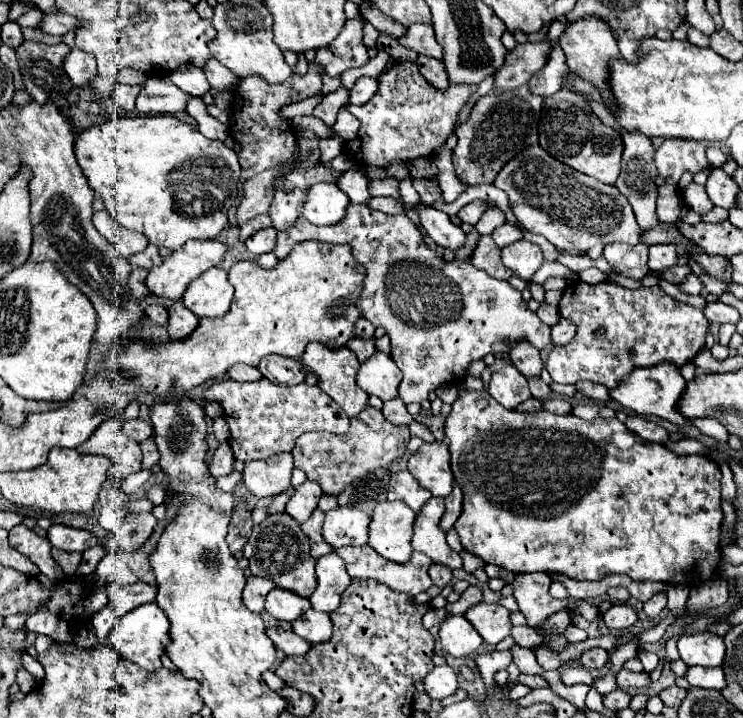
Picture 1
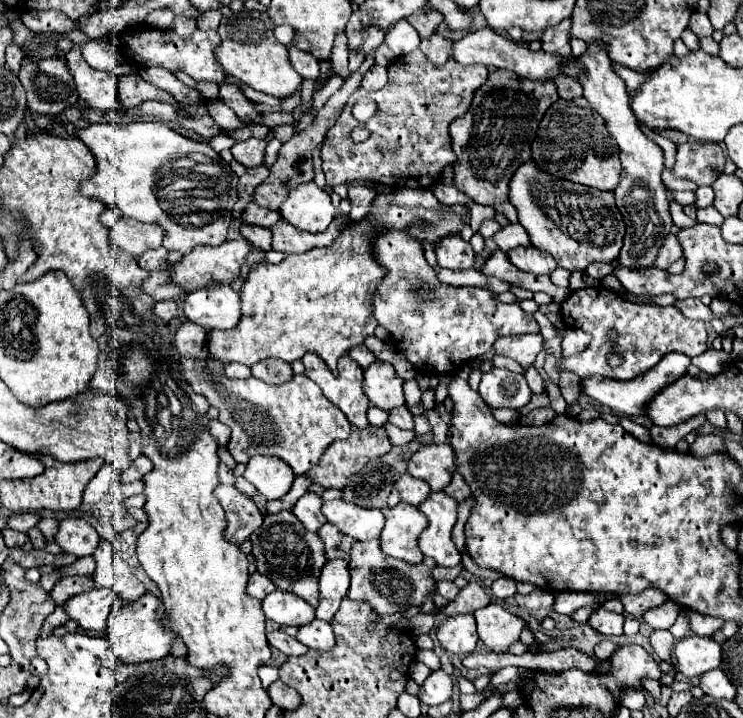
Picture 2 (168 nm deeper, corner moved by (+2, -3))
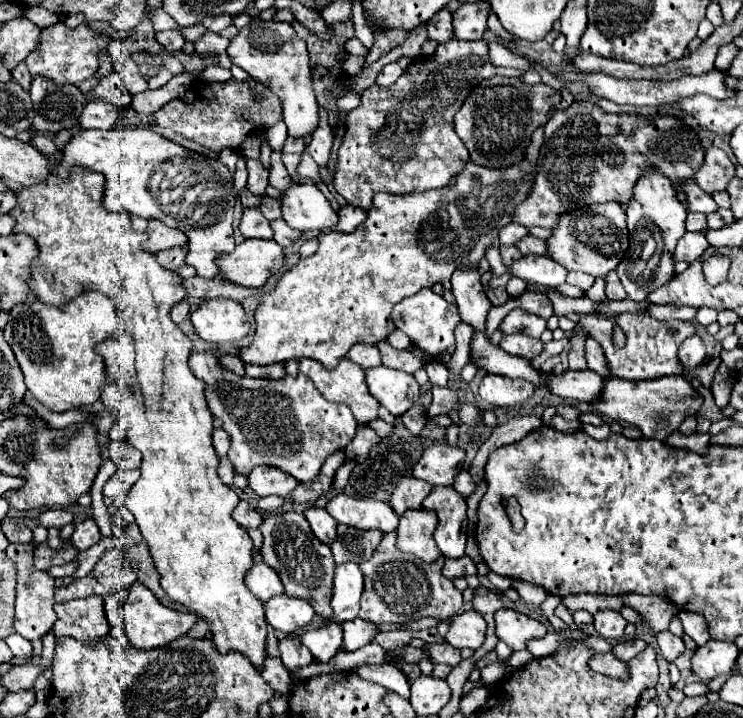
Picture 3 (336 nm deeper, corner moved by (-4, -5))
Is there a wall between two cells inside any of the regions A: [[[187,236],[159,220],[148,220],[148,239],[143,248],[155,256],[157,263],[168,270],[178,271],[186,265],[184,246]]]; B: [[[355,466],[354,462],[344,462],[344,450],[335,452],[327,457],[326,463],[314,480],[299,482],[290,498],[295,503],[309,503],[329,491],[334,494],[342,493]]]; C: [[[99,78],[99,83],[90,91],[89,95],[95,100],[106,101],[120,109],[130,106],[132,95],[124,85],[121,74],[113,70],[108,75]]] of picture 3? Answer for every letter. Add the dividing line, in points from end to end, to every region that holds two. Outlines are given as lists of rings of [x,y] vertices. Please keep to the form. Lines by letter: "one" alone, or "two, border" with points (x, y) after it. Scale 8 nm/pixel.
A: two, border (183, 248), (172, 246), (159, 250), (153, 255)
B: two, border (344, 463), (333, 475), (331, 490)
C: one

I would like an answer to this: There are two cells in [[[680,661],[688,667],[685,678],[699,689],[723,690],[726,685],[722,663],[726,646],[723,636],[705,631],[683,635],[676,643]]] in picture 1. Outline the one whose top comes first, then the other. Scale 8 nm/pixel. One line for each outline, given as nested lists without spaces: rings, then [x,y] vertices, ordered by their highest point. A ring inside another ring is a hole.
[[[705,631],[693,635],[683,635],[676,643],[680,661],[687,667],[722,667],[726,646],[723,636]]]
[[[690,666],[685,678],[691,686],[697,686],[699,689],[723,690],[726,685],[722,667]]]

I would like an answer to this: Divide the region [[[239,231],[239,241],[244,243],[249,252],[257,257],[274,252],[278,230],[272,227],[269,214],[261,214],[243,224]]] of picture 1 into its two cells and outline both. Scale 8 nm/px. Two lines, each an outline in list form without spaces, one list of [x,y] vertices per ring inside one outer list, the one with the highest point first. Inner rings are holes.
[[[268,213],[255,216],[255,218],[252,218],[249,222],[243,224],[241,229],[238,229],[239,241],[244,243],[251,235],[269,227],[272,227],[272,221]]]
[[[265,228],[251,235],[250,238],[244,242],[244,246],[247,247],[249,252],[259,257],[259,255],[274,252],[277,235],[278,230],[275,230],[275,228]]]

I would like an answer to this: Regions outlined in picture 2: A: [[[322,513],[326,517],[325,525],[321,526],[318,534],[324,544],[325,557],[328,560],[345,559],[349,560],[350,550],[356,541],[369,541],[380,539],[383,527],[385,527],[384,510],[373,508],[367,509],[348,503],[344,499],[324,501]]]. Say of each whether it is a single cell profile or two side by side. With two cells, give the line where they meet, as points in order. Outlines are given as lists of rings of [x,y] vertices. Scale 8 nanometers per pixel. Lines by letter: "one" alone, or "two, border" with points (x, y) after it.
A: two, border (326, 522), (334, 524), (343, 533), (356, 540)

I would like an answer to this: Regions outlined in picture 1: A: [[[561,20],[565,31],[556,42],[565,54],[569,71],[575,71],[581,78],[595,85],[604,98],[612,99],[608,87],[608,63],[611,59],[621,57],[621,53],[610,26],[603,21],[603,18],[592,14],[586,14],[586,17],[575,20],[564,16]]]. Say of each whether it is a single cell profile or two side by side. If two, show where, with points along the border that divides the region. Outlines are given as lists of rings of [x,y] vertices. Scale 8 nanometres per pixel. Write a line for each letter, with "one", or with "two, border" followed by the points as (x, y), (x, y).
A: one

